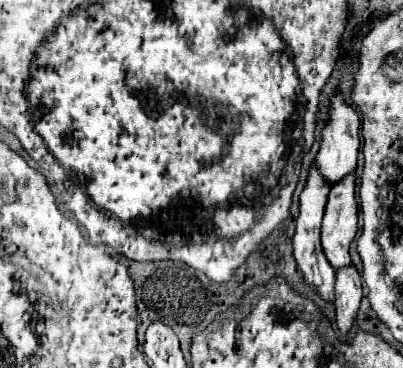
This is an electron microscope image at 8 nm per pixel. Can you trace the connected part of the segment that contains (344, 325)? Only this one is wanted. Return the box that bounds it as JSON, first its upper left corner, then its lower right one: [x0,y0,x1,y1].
[335,267,361,335]

